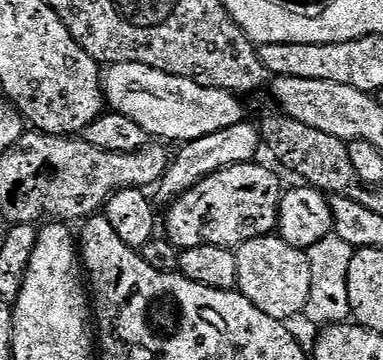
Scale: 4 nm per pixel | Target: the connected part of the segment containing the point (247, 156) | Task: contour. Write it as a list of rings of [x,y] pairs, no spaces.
[[[241,123],[234,127],[222,127],[222,131],[214,131],[214,135],[202,135],[202,139],[185,141],[180,149],[168,162],[168,169],[162,174],[154,189],[154,197],[157,202],[171,202],[180,194],[194,188],[199,181],[225,169],[231,165],[247,165],[257,160],[256,152],[262,149],[260,130],[254,124]]]

